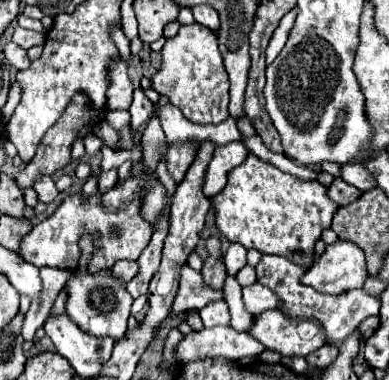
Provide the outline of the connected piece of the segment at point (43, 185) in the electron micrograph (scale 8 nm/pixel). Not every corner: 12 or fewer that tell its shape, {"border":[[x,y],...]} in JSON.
{"border":[[38,177],[32,189],[40,203],[50,203],[59,194],[52,177]]}

